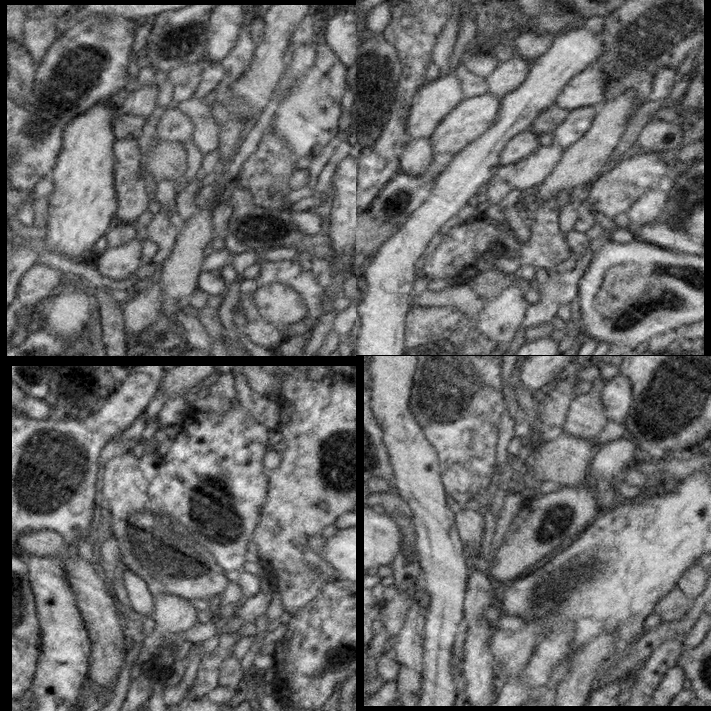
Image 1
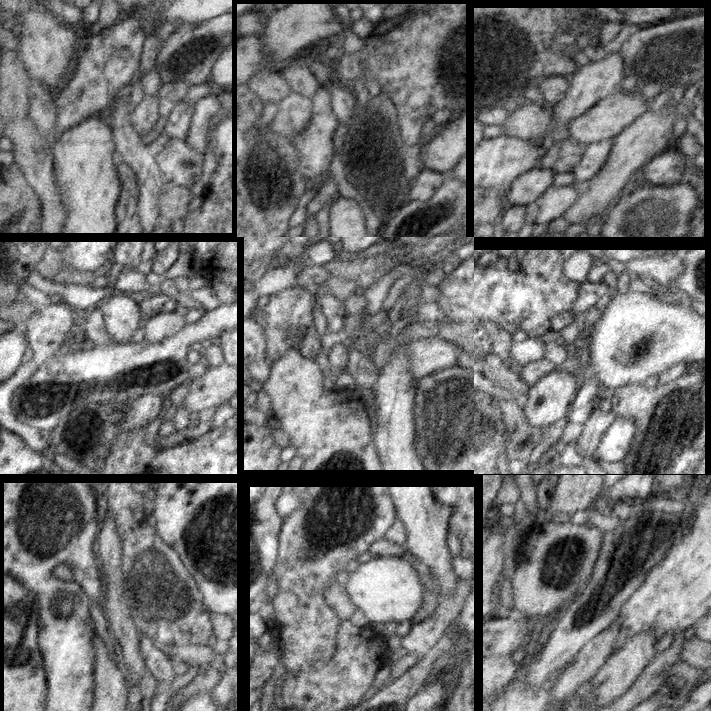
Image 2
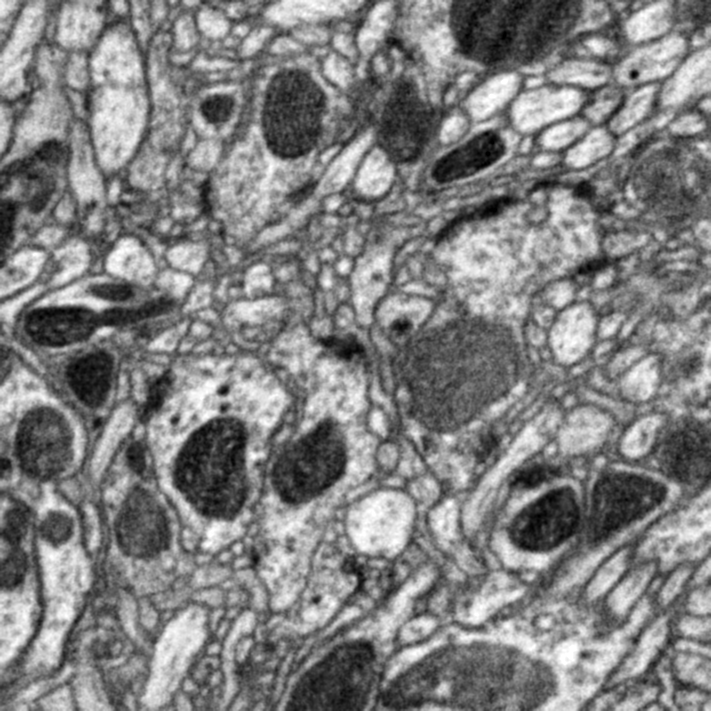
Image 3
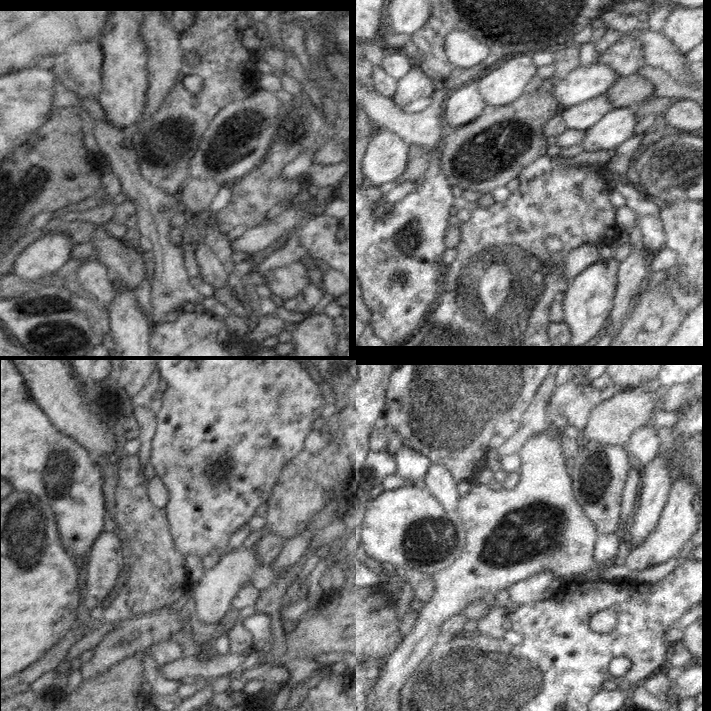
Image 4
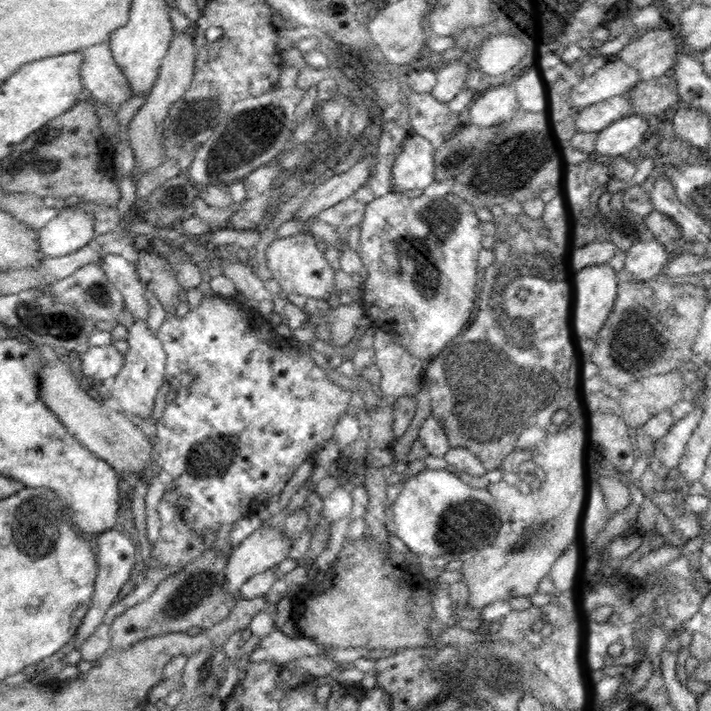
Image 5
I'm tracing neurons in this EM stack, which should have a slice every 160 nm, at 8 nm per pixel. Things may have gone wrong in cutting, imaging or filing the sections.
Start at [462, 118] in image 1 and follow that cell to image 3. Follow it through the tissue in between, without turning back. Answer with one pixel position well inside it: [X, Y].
[532, 110]

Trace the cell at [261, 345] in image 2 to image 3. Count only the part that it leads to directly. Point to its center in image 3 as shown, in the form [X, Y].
[257, 281]

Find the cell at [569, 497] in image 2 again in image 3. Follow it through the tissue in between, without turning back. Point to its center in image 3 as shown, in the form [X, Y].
[585, 430]

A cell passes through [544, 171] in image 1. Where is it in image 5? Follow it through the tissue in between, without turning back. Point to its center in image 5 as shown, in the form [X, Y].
[624, 137]

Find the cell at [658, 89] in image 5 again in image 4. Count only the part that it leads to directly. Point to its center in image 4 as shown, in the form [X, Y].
[633, 91]

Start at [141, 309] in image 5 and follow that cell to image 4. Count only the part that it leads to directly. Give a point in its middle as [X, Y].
[93, 278]

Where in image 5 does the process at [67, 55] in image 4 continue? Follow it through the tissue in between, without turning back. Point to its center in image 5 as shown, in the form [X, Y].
[102, 80]

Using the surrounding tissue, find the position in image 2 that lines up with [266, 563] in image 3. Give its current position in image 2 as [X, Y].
[287, 632]

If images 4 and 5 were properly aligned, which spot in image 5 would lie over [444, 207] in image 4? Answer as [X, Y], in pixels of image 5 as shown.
[465, 216]

